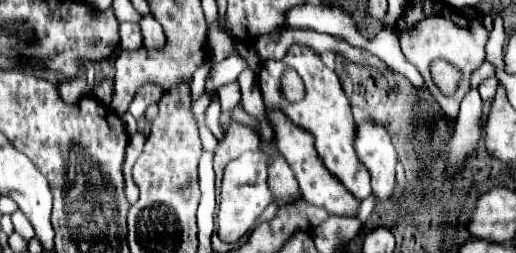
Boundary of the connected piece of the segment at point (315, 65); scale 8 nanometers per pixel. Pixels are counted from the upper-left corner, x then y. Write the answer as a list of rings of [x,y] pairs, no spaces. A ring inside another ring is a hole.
[[[292,44],[286,52],[286,56],[280,61],[268,60],[263,64],[263,68],[259,73],[259,87],[262,88],[264,94],[264,104],[268,110],[282,110],[298,128],[304,128],[306,132],[312,132],[314,136],[314,144],[316,144],[316,154],[322,158],[324,166],[346,186],[346,190],[358,198],[364,200],[370,196],[370,174],[368,170],[360,164],[356,150],[354,150],[354,138],[356,138],[356,124],[352,118],[352,110],[350,110],[350,102],[340,86],[340,80],[336,76],[334,70],[326,68],[324,62],[320,60],[320,56],[302,44]],[[286,68],[292,68],[298,72],[298,76],[304,82],[306,88],[306,96],[296,102],[290,104],[280,90],[280,80]]]

